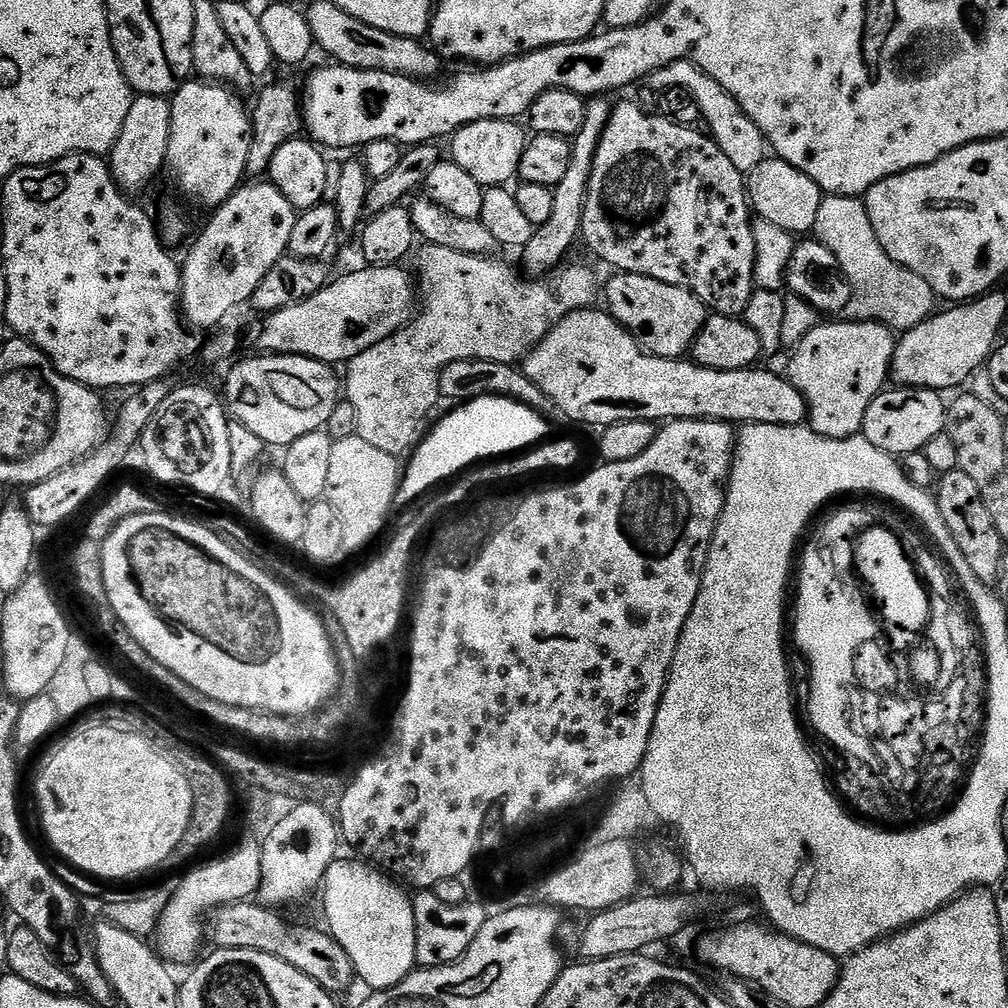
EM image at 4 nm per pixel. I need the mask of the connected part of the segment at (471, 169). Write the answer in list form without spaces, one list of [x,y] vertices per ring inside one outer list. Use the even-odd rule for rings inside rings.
[[[479,120],[470,122],[462,126],[457,132],[452,133],[450,143],[452,152],[450,158],[474,182],[478,182],[484,188],[498,188],[511,185],[511,180],[517,179],[522,162],[524,147],[528,145],[530,136],[526,131],[525,125],[514,120]]]

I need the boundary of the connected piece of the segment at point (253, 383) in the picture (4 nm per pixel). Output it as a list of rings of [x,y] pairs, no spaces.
[[[255,355],[238,361],[228,372],[222,394],[227,415],[277,450],[287,448],[302,434],[321,431],[336,408],[336,399],[342,396],[335,371],[305,356]]]

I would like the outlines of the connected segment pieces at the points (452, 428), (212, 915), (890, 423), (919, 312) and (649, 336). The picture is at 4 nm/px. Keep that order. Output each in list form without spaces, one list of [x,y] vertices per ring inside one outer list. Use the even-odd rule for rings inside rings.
[[[483,396],[477,400],[470,400],[459,405],[457,412],[452,412],[428,437],[419,441],[418,447],[411,453],[412,461],[402,472],[399,488],[396,491],[395,503],[412,504],[427,488],[443,482],[447,476],[463,473],[463,468],[471,466],[475,460],[488,462],[493,458],[503,457],[505,454],[520,454],[541,442],[547,441],[548,424],[543,420],[541,413],[535,408],[528,408],[525,404],[519,404],[516,400],[509,400],[506,396]]]
[[[237,902],[214,908],[206,917],[207,943],[212,943],[213,949],[249,948],[274,954],[282,958],[282,962],[294,966],[294,970],[318,982],[329,994],[346,991],[351,986],[352,980],[357,979],[357,974],[349,954],[346,954],[346,950],[339,942],[323,927],[307,928],[304,924],[287,924],[276,912],[279,911],[260,902]]]
[[[889,387],[870,402],[862,435],[878,450],[897,458],[923,453],[926,442],[946,428],[946,400],[940,396],[943,395],[934,388]]]
[[[825,195],[820,201],[818,218],[812,224],[812,232],[815,239],[819,240],[834,258],[838,258],[838,266],[844,272],[844,277],[852,287],[852,297],[847,306],[847,311],[853,317],[861,320],[875,320],[877,324],[887,324],[897,333],[903,334],[918,326],[923,320],[927,320],[938,308],[936,291],[914,270],[894,262],[886,250],[882,250],[882,242],[878,242],[878,234],[870,222],[870,214],[863,199],[855,196],[830,196]]]
[[[629,272],[612,274],[608,280],[608,285],[605,288],[603,285],[602,300],[603,296],[605,302],[608,303],[606,305],[608,315],[613,316],[640,343],[640,347],[644,351],[667,360],[683,357],[691,349],[692,343],[695,342],[696,336],[710,315],[708,305],[703,304],[690,290],[686,290],[682,286],[670,286],[666,282],[658,282],[654,278],[646,278]]]

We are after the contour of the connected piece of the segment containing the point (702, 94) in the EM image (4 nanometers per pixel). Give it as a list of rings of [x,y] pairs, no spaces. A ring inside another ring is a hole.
[[[680,61],[661,68],[648,76],[646,84],[647,87],[654,89],[654,92],[670,88],[686,89],[694,98],[694,102],[698,102],[703,123],[705,125],[708,123],[707,131],[712,139],[720,147],[722,154],[726,154],[726,158],[730,158],[730,162],[738,166],[740,172],[747,174],[754,171],[766,158],[766,141],[762,130],[754,126],[754,122],[744,113],[742,106],[738,106],[733,96],[726,94],[726,90],[722,90],[722,86],[714,82],[714,78],[710,78],[702,69],[693,66],[691,61]]]

